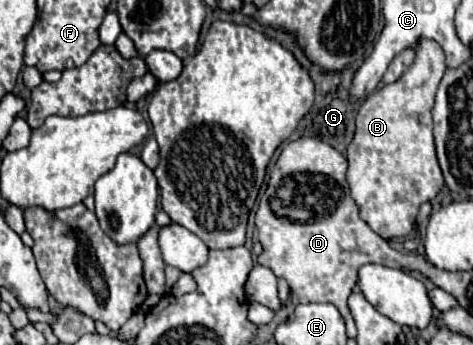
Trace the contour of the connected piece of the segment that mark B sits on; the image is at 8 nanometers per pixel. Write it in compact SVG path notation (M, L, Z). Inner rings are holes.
M422 39L416 47L414 65L402 75L400 81L384 85L374 91L358 109L356 115L356 135L348 145L348 185L350 195L360 207L360 217L376 231L382 239L390 241L394 237L408 237L416 227L418 209L422 203L432 201L438 191L444 187L442 171L438 167L434 137L432 137L432 107L438 83L446 71L444 53L436 41Z

